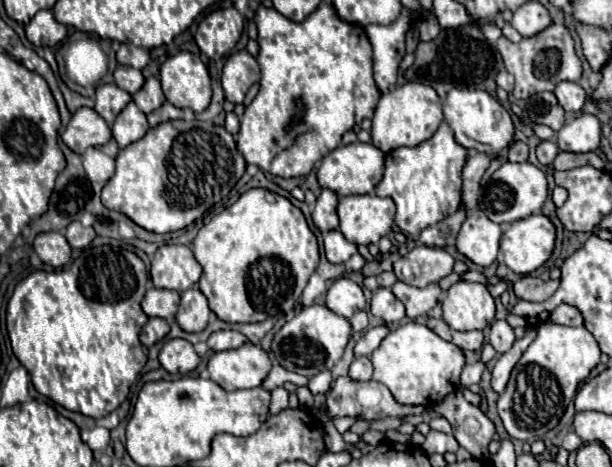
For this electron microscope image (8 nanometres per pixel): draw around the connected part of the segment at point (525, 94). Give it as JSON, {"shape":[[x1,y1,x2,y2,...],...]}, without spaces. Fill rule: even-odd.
{"shape":[[552,23,548,29,524,37,520,43,512,43,502,35,498,39,498,51,504,59,506,71,514,77,512,97,516,99,528,99,538,91,552,91,552,85,558,85,560,81,578,81,582,77,582,61,576,55,574,39,562,23]]}

